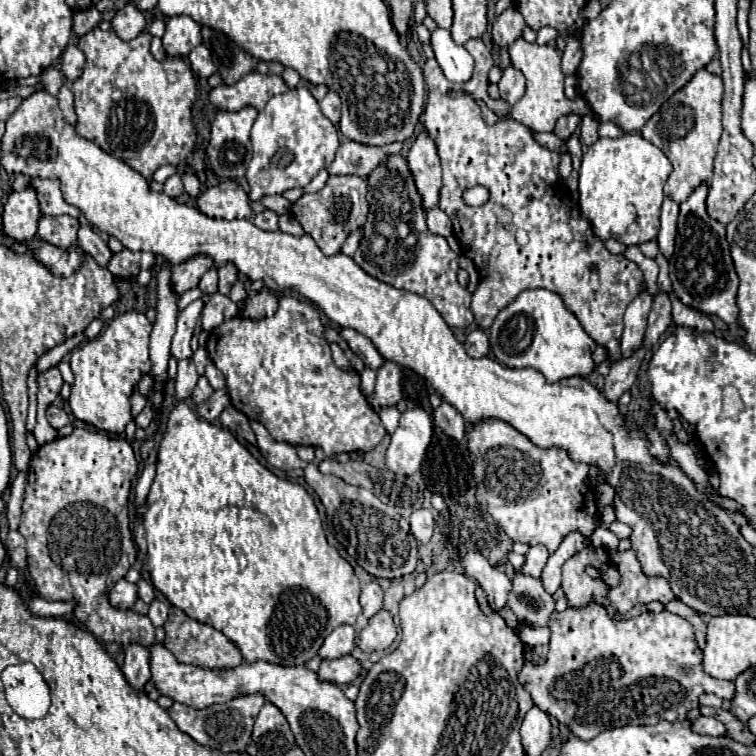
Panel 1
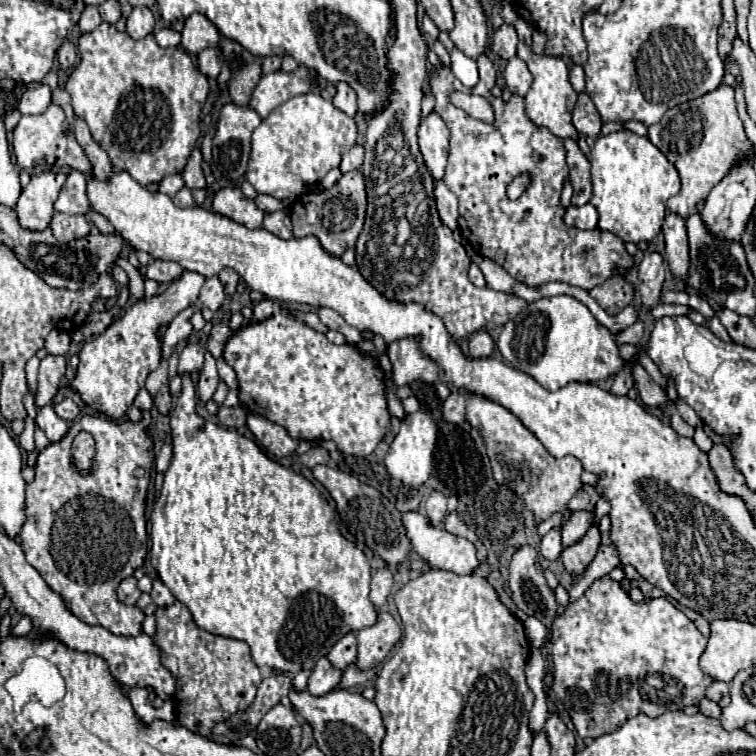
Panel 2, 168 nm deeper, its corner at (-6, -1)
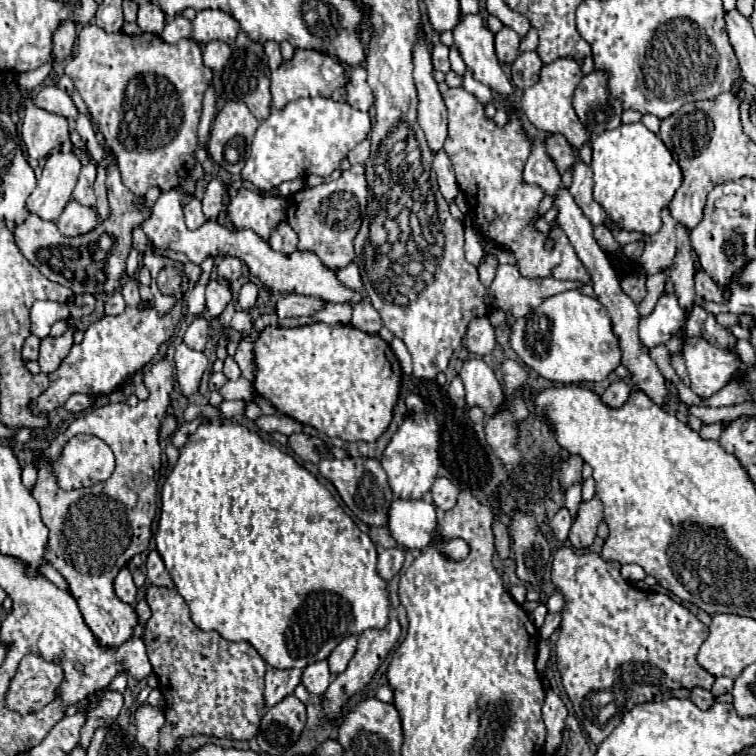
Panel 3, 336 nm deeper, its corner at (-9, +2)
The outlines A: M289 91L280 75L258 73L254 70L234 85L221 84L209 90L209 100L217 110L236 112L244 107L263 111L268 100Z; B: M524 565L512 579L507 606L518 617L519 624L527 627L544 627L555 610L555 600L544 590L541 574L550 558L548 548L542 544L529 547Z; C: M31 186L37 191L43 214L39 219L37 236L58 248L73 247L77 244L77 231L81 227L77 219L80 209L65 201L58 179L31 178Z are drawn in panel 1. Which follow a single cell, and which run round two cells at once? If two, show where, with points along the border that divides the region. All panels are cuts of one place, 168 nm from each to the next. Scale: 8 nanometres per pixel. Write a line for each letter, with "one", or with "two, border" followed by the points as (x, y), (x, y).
A: one
B: two, border (517, 572), (521, 571), (524, 574), (540, 578)
C: two, border (43, 216), (66, 213), (76, 218)

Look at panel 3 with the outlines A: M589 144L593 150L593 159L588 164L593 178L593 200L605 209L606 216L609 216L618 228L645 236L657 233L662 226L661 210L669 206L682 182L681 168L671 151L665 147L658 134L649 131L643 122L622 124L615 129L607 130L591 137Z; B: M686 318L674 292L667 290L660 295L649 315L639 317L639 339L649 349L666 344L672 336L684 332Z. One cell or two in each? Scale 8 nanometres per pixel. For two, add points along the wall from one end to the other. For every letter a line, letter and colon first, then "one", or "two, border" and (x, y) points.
A: one
B: one

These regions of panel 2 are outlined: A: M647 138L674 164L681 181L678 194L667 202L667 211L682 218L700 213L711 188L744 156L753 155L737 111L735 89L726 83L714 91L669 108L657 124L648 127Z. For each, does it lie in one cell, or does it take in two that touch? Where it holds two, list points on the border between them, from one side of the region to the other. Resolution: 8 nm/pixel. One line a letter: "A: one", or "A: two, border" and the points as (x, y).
A: one

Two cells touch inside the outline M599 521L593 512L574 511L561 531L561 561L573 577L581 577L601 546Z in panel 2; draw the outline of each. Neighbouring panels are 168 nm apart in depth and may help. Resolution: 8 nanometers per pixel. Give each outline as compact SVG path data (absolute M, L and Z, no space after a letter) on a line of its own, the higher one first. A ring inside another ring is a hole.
M574 511L570 516L570 520L566 522L564 527L560 528L563 549L570 548L570 545L578 544L592 526L599 526L599 521L595 518L593 512Z
M590 527L588 533L583 536L578 544L570 545L570 548L562 550L561 561L573 577L581 577L598 553L601 546L601 535L598 527Z

